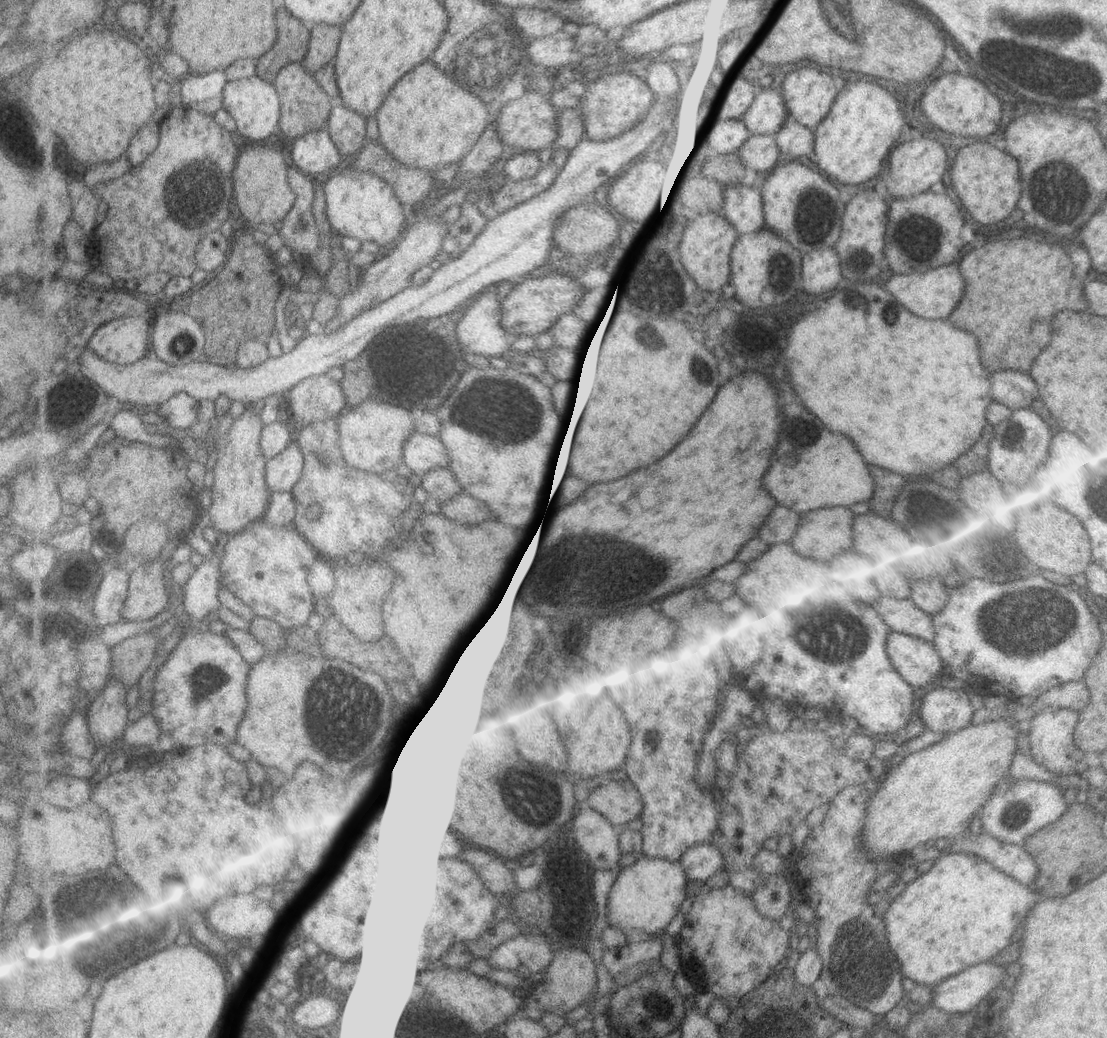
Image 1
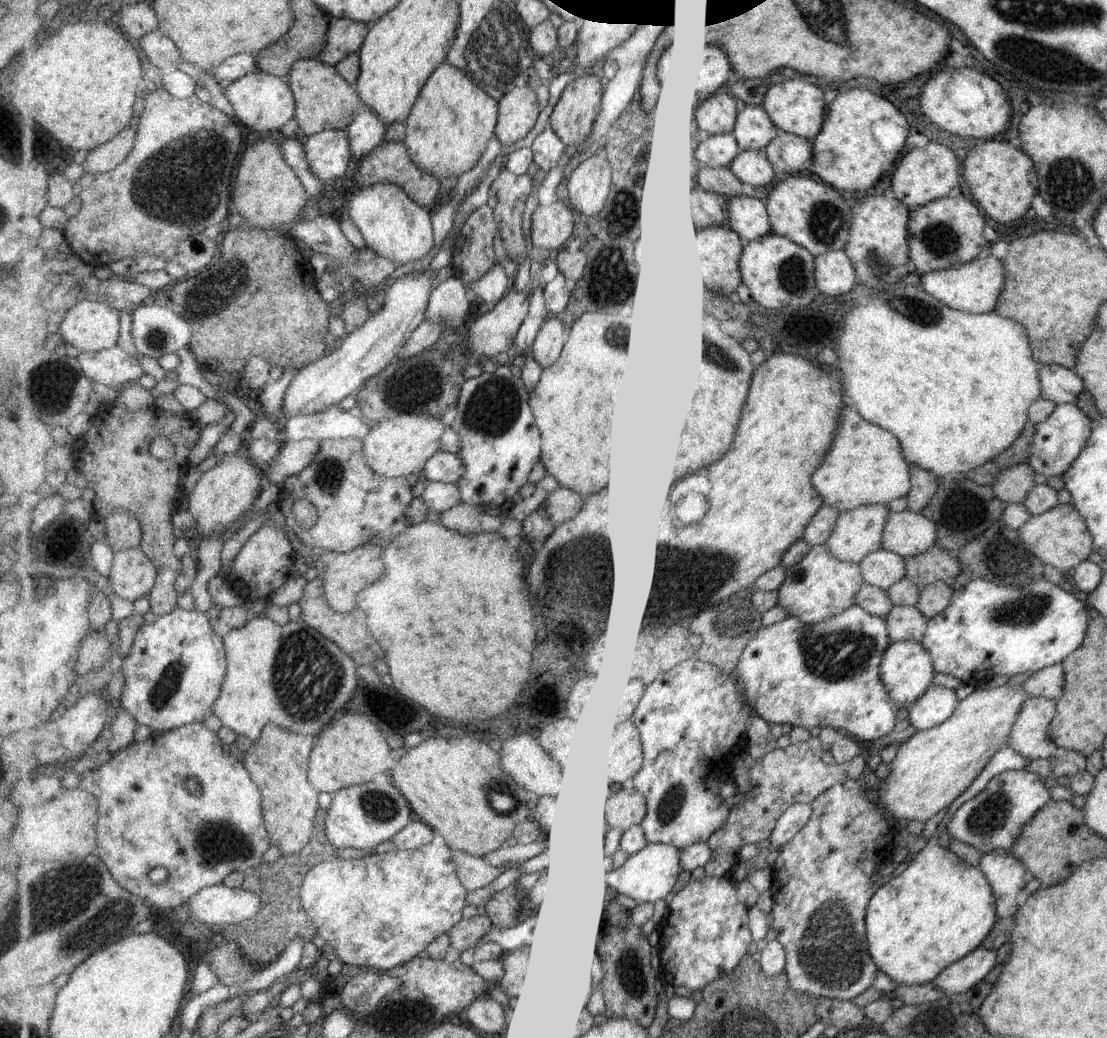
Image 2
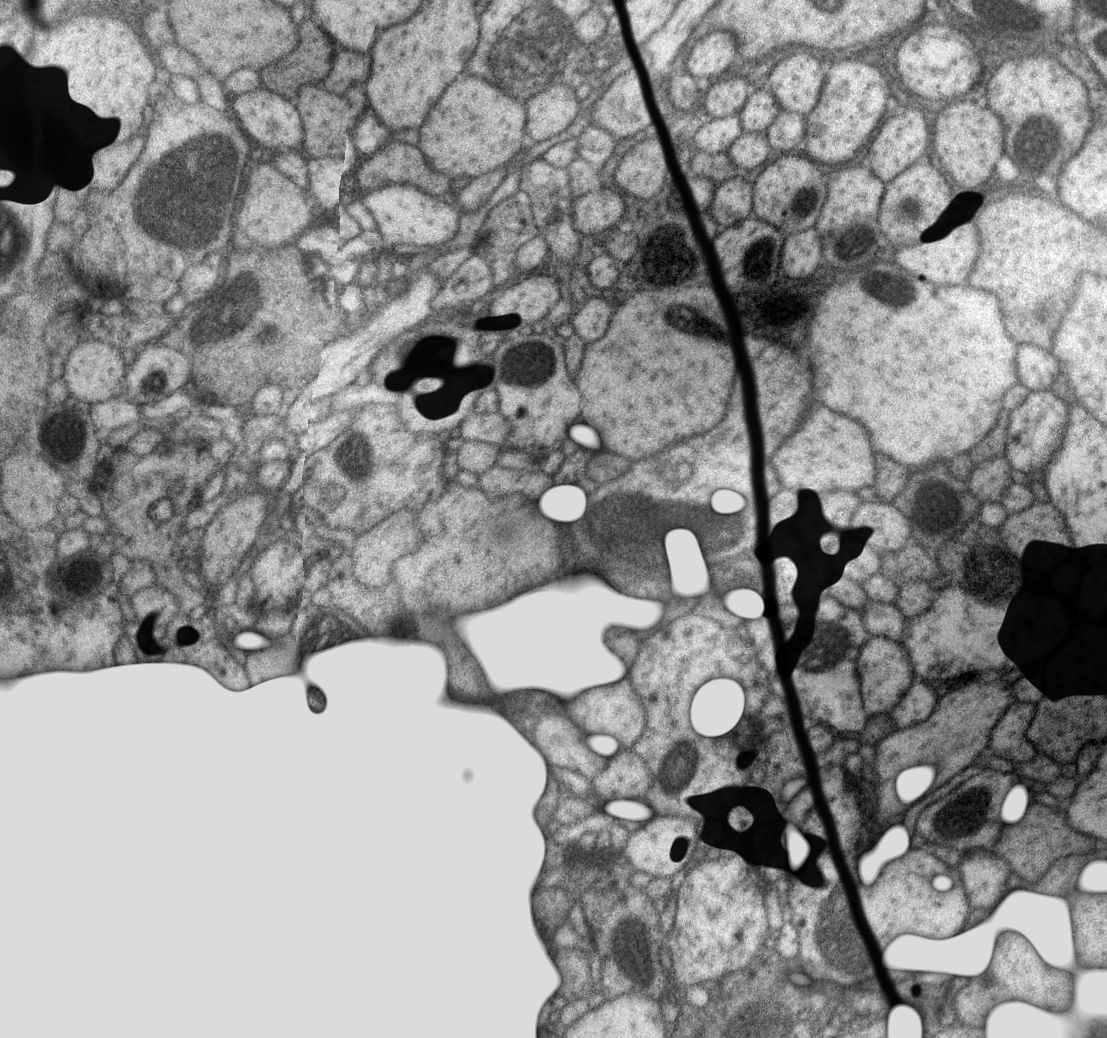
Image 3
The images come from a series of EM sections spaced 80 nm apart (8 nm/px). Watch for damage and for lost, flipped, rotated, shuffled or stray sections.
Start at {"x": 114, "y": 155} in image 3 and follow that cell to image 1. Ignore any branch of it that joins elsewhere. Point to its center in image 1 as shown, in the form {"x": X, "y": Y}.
{"x": 148, "y": 139}

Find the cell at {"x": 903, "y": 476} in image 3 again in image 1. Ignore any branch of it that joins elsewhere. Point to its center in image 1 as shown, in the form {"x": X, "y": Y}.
{"x": 885, "y": 482}

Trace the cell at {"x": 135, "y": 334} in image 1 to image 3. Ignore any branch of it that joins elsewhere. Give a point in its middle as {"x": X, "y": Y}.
{"x": 94, "y": 372}

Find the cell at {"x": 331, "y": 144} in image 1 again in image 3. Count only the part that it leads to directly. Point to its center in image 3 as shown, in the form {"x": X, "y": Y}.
{"x": 332, "y": 182}

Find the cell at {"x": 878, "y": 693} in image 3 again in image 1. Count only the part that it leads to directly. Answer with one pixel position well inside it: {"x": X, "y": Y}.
{"x": 916, "y": 659}

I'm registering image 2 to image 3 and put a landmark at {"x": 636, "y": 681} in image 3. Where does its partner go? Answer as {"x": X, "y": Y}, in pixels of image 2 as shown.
{"x": 643, "y": 722}

